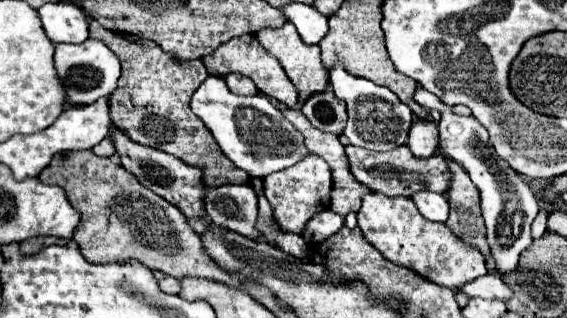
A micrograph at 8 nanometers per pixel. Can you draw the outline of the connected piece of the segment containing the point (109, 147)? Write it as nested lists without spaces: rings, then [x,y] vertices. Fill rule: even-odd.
[[[108,135],[104,141],[100,141],[94,149],[92,149],[96,155],[102,155],[102,157],[112,157],[116,153],[114,149],[114,141],[112,141],[112,135]]]

